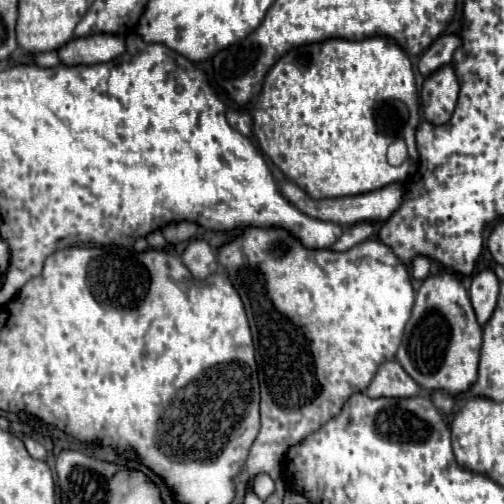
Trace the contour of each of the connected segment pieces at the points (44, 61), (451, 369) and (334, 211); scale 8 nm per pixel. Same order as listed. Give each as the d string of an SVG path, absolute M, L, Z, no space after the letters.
M39 52L39 54L35 54L33 60L41 68L53 68L53 66L59 64L59 58L57 58L55 52Z
M441 272L435 276L427 276L417 290L413 312L405 326L403 342L397 350L397 362L425 390L441 388L451 394L459 394L469 390L478 378L481 338L483 328L475 318L461 276L455 272Z
M281 182L281 192L291 204L295 204L301 212L305 212L311 218L329 220L329 222L335 222L335 224L341 224L341 226L351 226L351 224L357 224L357 222L385 222L393 212L397 212L397 208L401 208L407 188L403 184L389 184L385 188L379 188L377 192L365 192L361 196L315 200L315 198L307 196L307 192L301 190L297 184Z

